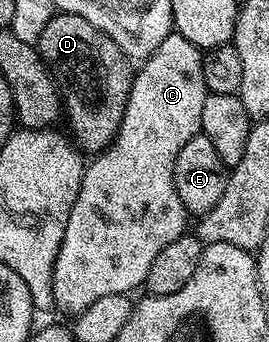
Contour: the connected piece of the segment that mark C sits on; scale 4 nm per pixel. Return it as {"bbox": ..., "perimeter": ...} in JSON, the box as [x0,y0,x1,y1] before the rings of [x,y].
{"bbox":[53,31,208,315],"perimeter":[[[172,31],[161,42],[161,47],[157,47],[157,51],[153,51],[153,55],[149,55],[132,76],[131,90],[129,91],[129,99],[125,103],[125,115],[121,119],[121,127],[110,147],[103,150],[102,153],[94,154],[86,162],[81,179],[81,191],[77,195],[77,203],[73,203],[73,211],[69,211],[69,223],[65,223],[65,239],[61,239],[61,251],[57,251],[57,263],[53,263],[53,299],[55,300],[55,309],[58,312],[74,315],[85,311],[85,307],[89,307],[89,303],[102,299],[105,295],[130,294],[131,289],[137,287],[139,289],[144,284],[153,259],[169,243],[183,235],[188,228],[186,225],[189,214],[186,207],[181,203],[181,195],[177,195],[177,187],[175,186],[175,164],[181,147],[185,147],[185,143],[189,143],[189,139],[200,136],[201,133],[201,107],[205,104],[208,94],[203,78],[203,54],[204,50],[197,48],[193,43],[189,43],[189,39],[185,39],[185,35]]]}

